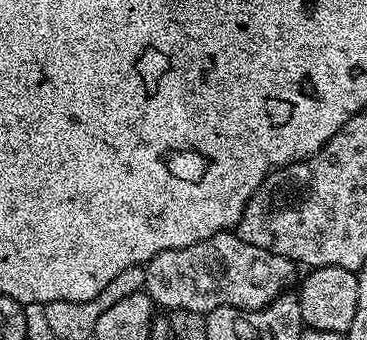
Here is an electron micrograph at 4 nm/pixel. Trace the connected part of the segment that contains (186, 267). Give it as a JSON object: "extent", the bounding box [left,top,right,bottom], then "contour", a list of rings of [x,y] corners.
{"extent":[144,230,295,313],"contour":[[[232,230],[220,231],[195,245],[187,245],[180,249],[167,249],[144,264],[144,292],[153,298],[158,308],[165,307],[169,311],[178,311],[180,307],[188,311],[208,313],[211,309],[220,307],[242,307],[245,311],[257,311],[265,307],[278,295],[286,290],[285,287],[293,279],[295,265],[290,259],[279,257],[267,249],[259,249],[259,245],[251,245],[243,241],[241,236]]]}

